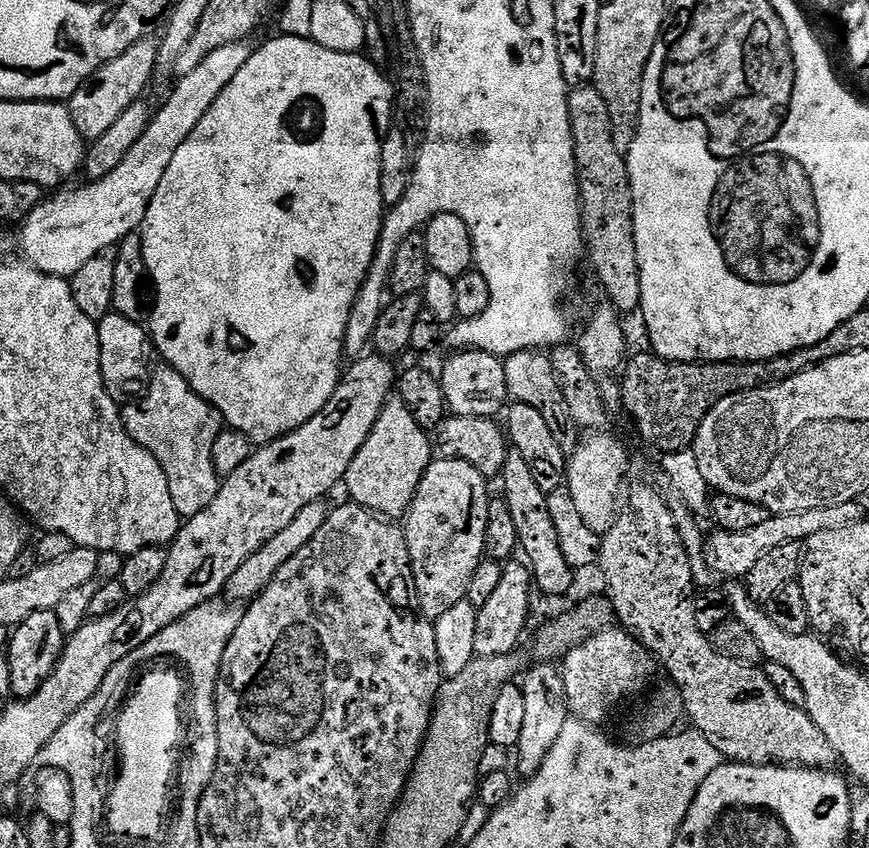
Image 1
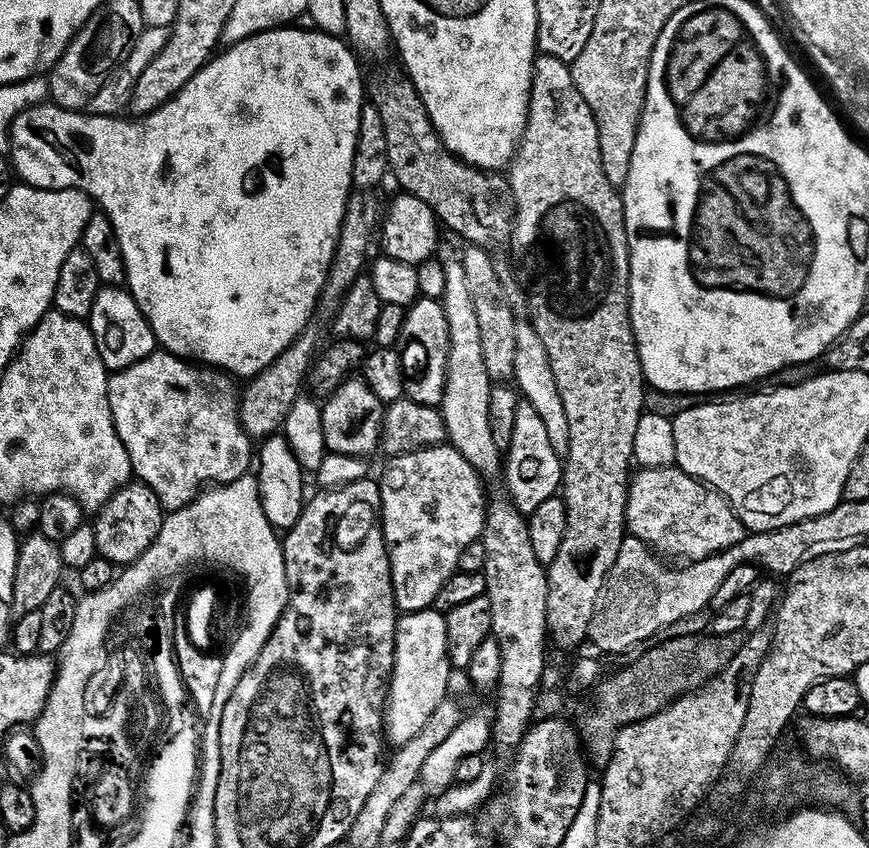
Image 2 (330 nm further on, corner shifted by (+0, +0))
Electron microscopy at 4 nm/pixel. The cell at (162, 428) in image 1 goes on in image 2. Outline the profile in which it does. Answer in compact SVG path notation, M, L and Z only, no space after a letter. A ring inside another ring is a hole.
M163 350L109 379L112 417L132 459L132 469L154 490L165 513L181 512L196 503L209 486L233 484L253 471L254 441L248 436L240 417L242 392L239 387L236 389L236 384L237 381L223 371L207 366L199 368L195 363Z

